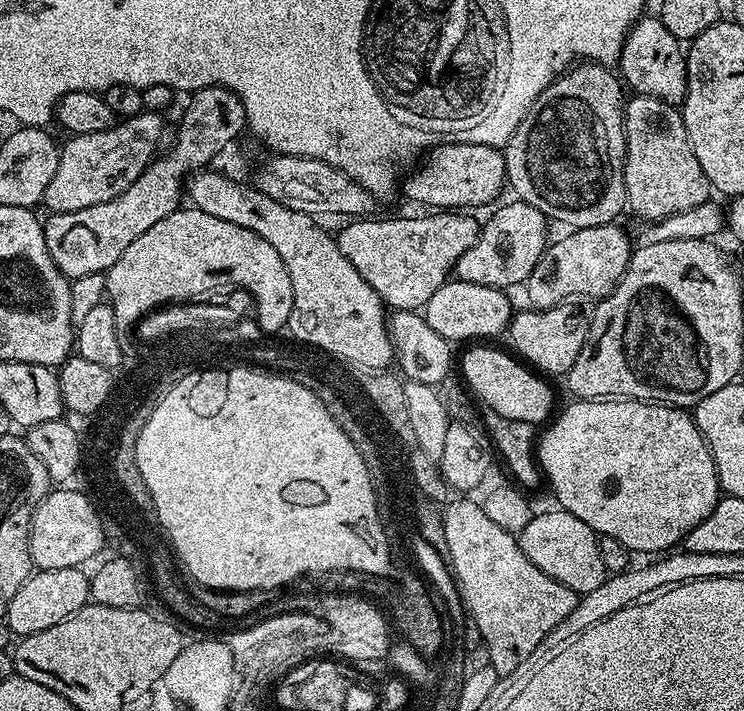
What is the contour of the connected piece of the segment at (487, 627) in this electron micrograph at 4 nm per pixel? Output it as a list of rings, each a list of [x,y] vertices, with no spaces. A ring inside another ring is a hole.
[[[456,498],[444,509],[445,544],[449,546],[446,557],[450,571],[458,585],[459,599],[466,609],[467,615],[478,624],[484,639],[483,647],[488,652],[487,663],[496,672],[497,677],[506,678],[534,654],[536,647],[557,628],[561,622],[576,609],[578,594],[570,590],[570,586],[562,586],[550,574],[538,570],[526,554],[522,554],[520,541],[515,535],[495,522],[486,518],[483,503],[476,504],[472,498]]]

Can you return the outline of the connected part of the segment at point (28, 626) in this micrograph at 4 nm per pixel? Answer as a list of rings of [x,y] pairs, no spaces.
[[[83,567],[79,568],[42,568],[18,586],[18,594],[10,598],[6,623],[16,638],[38,634],[41,630],[50,630],[58,622],[70,618],[90,602],[90,576]]]

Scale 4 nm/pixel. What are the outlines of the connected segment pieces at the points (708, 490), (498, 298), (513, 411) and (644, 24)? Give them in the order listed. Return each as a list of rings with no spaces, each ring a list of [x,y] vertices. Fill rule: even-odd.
[[[577,399],[572,403],[576,404],[557,415],[538,440],[538,463],[552,483],[557,505],[574,518],[582,518],[600,536],[618,538],[629,553],[664,554],[675,549],[672,547],[684,541],[686,534],[714,510],[722,495],[714,458],[695,419],[683,408],[647,400]]]
[[[449,279],[447,284],[443,284],[438,290],[434,290],[434,298],[426,302],[422,309],[424,320],[430,324],[435,333],[440,334],[442,338],[449,342],[456,340],[472,340],[468,342],[480,342],[483,336],[496,336],[505,331],[508,325],[512,323],[514,307],[508,301],[509,293],[502,288],[491,288],[490,286],[478,286],[469,280]]]
[[[484,346],[469,347],[472,349],[464,356],[464,380],[472,387],[471,395],[477,401],[480,399],[484,408],[498,410],[502,418],[518,418],[518,422],[543,425],[553,415],[549,381],[507,351],[504,353],[496,348],[480,347]]]
[[[645,14],[633,24],[631,30],[628,31],[628,37],[624,39],[624,45],[620,51],[618,61],[618,72],[622,77],[623,83],[627,85],[633,93],[642,96],[653,96],[667,104],[677,106],[683,105],[684,95],[688,89],[688,61],[686,59],[685,49],[682,47],[681,41],[674,38],[674,34],[670,34],[670,30],[666,30],[666,26],[662,26],[659,15]]]

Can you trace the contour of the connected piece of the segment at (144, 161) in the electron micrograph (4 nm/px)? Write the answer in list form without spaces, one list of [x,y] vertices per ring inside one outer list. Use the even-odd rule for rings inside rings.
[[[142,111],[136,116],[130,116],[121,119],[110,130],[98,130],[98,134],[82,134],[81,136],[72,136],[68,141],[63,141],[60,149],[60,157],[58,158],[58,170],[54,170],[54,178],[50,178],[50,186],[46,186],[46,194],[44,195],[42,204],[43,207],[48,207],[49,213],[53,212],[73,212],[74,210],[86,210],[86,206],[98,206],[98,202],[110,202],[110,198],[118,198],[118,194],[122,194],[122,190],[126,190],[133,182],[141,176],[149,164],[152,163],[157,155],[156,147],[160,144],[160,139],[164,136],[164,119],[165,117],[158,112]]]

